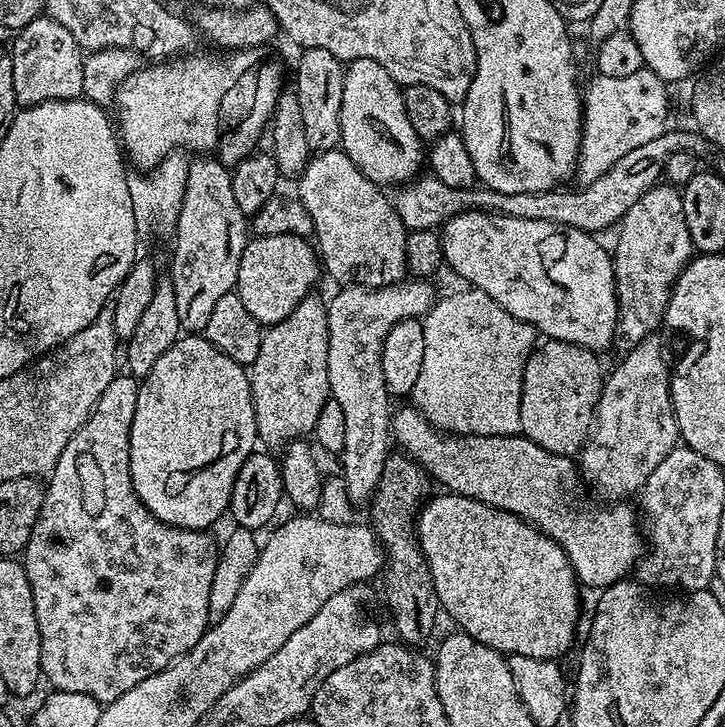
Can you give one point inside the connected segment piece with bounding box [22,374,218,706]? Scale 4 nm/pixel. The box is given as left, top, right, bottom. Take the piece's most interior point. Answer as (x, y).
(107, 577)

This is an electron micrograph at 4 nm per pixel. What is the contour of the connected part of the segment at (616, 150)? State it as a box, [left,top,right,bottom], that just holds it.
[574,67,669,186]

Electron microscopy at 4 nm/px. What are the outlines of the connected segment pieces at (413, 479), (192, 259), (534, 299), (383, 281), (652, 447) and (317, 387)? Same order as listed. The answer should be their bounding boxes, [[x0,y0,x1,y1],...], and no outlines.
[[368,452,440,647],[170,154,249,333],[440,212,618,354],[298,150,409,288],[578,335,681,498],[250,294,330,450]]

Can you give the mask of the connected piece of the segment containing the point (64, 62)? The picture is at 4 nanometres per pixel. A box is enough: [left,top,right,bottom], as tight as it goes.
[10,14,85,108]

